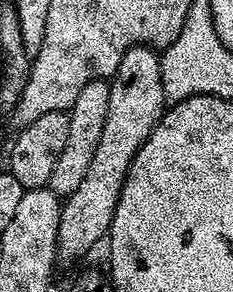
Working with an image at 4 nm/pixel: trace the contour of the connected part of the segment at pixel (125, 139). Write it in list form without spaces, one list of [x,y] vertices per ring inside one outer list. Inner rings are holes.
[[[140,44],[129,48],[121,58],[117,72],[111,75],[109,112],[105,112],[105,129],[97,143],[97,152],[89,164],[77,192],[62,203],[57,228],[58,261],[71,262],[87,254],[99,241],[108,237],[113,212],[125,184],[125,176],[133,164],[133,156],[149,140],[153,128],[163,119],[165,99],[161,88],[159,54],[150,45]]]

